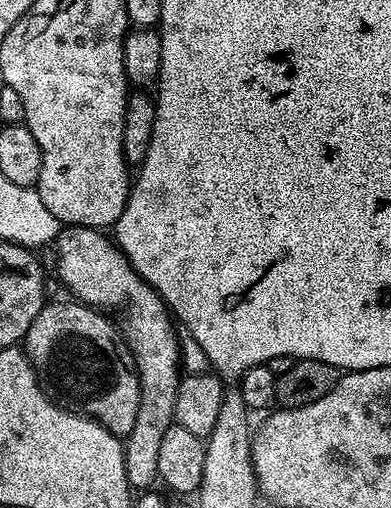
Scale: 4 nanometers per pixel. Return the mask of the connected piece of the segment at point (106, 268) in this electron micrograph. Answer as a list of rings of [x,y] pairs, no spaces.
[[[65,227],[54,241],[56,268],[61,282],[76,295],[73,297],[79,303],[120,315],[118,327],[122,340],[132,353],[140,376],[138,422],[134,422],[134,430],[123,441],[126,478],[129,488],[148,490],[158,480],[158,446],[174,422],[174,398],[182,379],[181,337],[176,336],[177,325],[162,297],[133,270],[115,243],[104,236],[107,235],[95,228]]]

